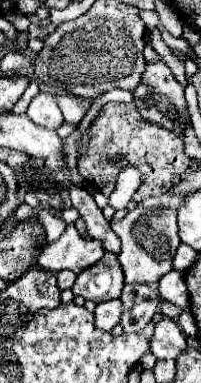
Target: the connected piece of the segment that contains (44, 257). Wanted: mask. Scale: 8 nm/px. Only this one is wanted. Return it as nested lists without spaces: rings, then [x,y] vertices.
[[[69,224],[65,234],[41,248],[37,264],[49,272],[71,270],[75,274],[93,266],[105,254],[101,242],[81,238],[75,224]]]

